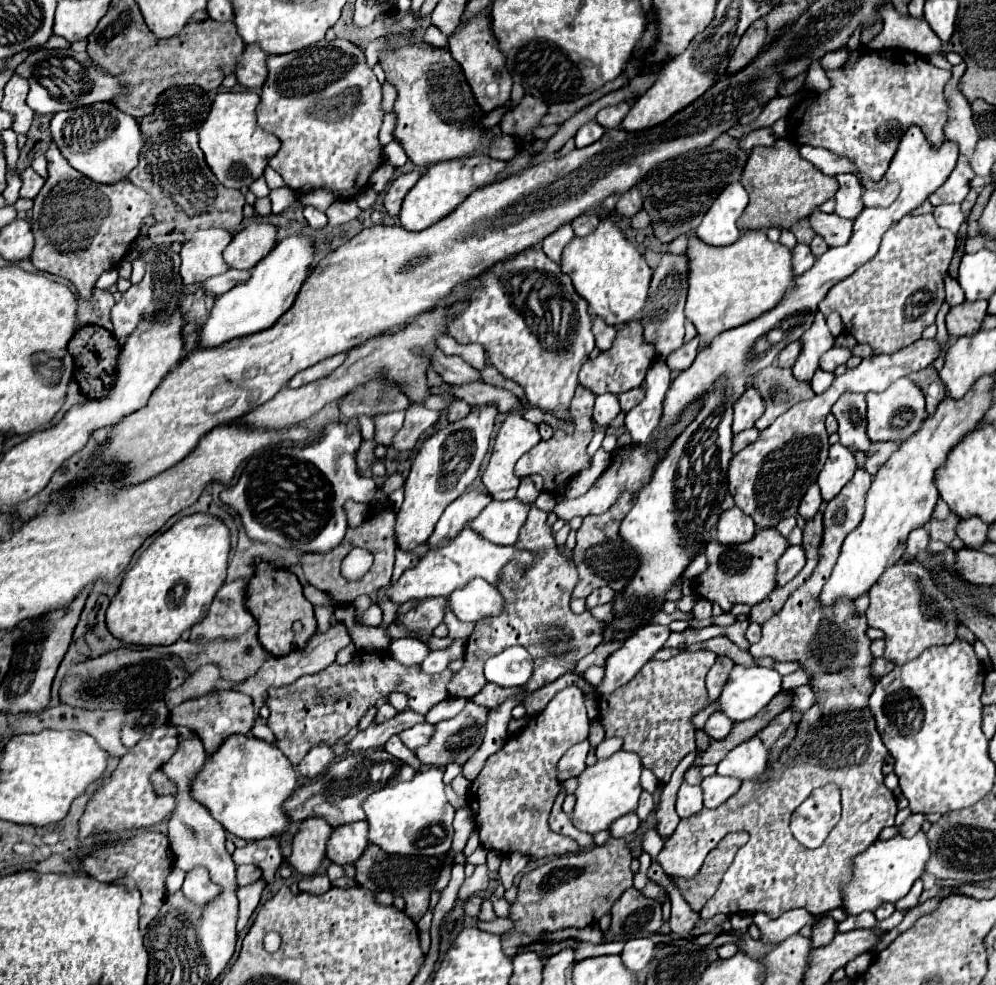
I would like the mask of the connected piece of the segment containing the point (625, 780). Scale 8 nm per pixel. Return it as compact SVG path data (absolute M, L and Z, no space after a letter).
M618 751L612 757L598 759L594 765L586 767L578 775L578 787L574 791L576 797L572 813L574 827L584 833L598 833L602 829L608 829L618 817L636 811L638 797L642 793L640 771L642 771L640 757L628 751Z

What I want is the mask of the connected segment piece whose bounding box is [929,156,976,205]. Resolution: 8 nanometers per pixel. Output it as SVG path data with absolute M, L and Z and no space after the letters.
M959 156L958 163L954 167L954 171L950 173L950 177L944 181L942 187L938 187L929 197L932 205L940 205L940 203L962 203L964 197L970 191L970 181L974 179L974 171L970 169L966 157Z

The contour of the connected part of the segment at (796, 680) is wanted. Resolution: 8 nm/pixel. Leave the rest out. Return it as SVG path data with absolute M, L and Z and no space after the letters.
M799 669L791 674L785 675L782 677L782 689L790 690L794 687L800 685L805 685L809 681L809 677L806 672L802 669Z

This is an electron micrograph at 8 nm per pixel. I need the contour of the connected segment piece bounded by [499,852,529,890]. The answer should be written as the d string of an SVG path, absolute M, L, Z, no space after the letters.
M518 852L510 853L503 857L499 868L499 875L505 890L513 886L514 877L524 870L528 861L528 857Z

